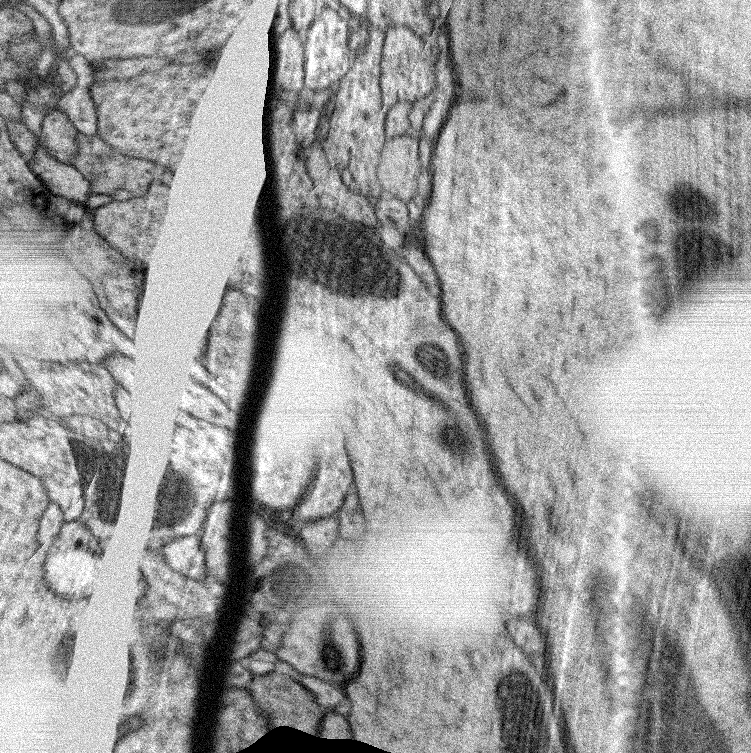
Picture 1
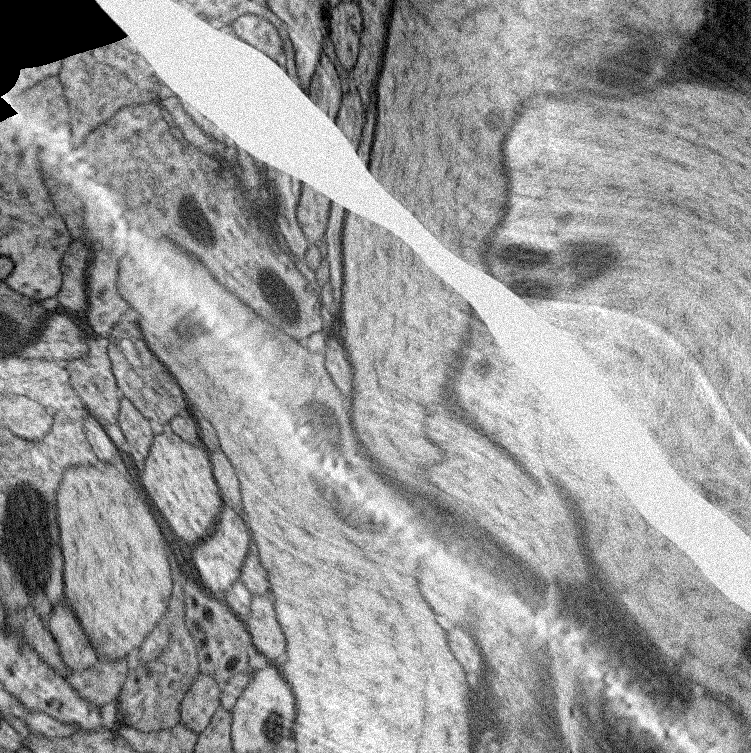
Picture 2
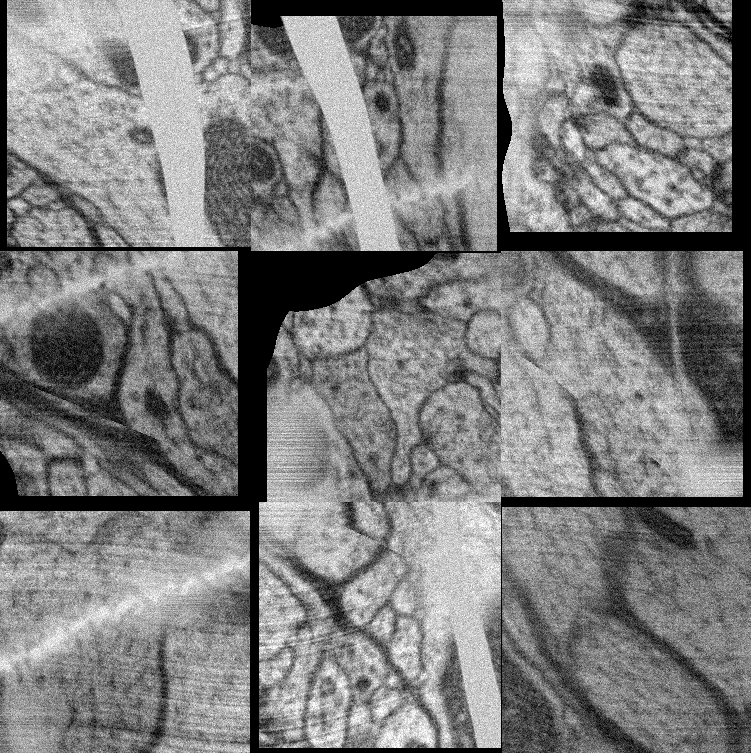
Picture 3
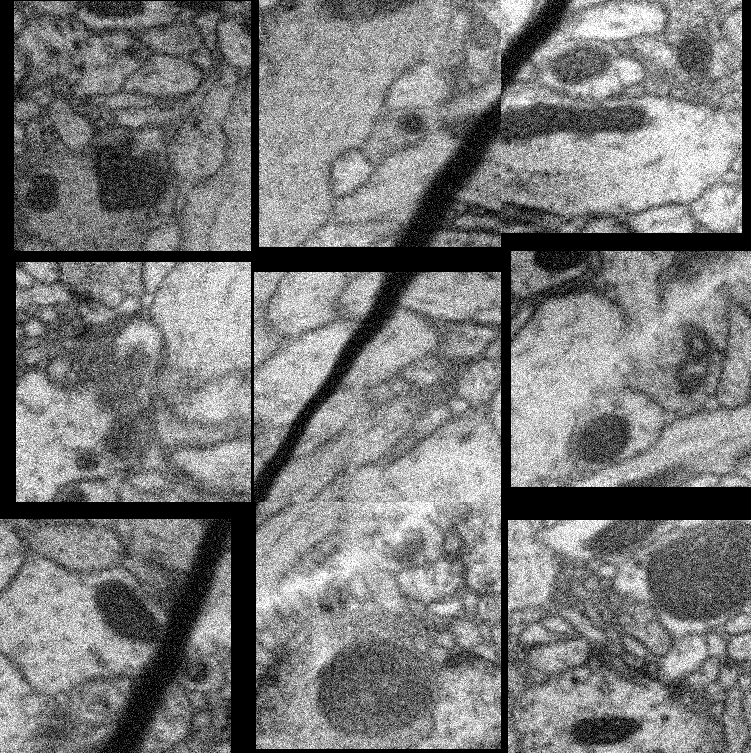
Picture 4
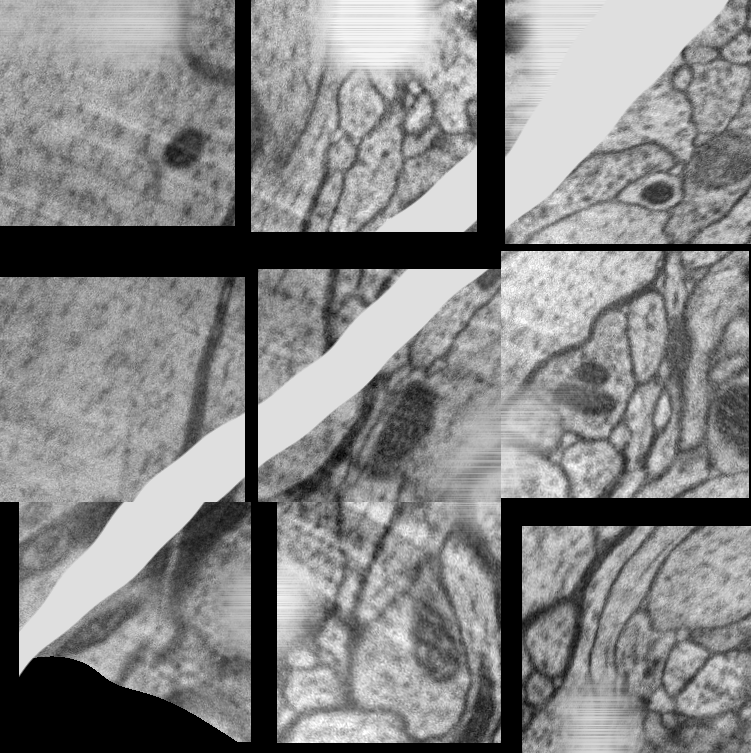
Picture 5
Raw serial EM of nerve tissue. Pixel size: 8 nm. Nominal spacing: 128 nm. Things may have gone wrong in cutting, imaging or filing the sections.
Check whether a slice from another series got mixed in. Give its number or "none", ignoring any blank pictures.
4

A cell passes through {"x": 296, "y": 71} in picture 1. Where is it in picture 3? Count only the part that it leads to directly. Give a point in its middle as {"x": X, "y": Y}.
{"x": 487, "y": 334}

